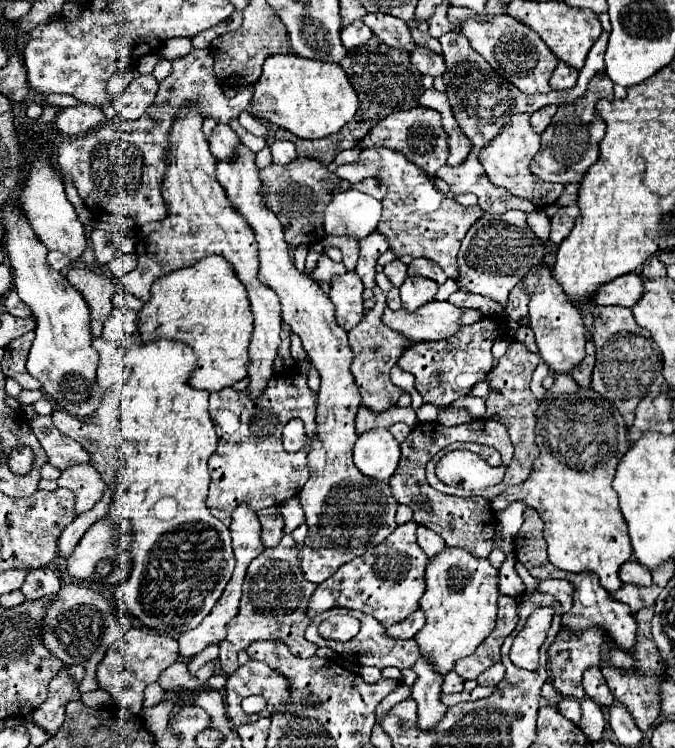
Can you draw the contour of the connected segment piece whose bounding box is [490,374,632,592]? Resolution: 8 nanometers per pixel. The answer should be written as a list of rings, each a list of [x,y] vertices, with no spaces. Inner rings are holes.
[[[556,374],[552,388],[538,400],[536,410],[536,446],[540,448],[540,456],[534,460],[534,468],[530,478],[518,486],[506,488],[494,500],[490,500],[494,512],[502,512],[512,502],[524,502],[526,506],[534,508],[542,522],[544,522],[544,538],[548,544],[548,558],[556,568],[564,568],[566,572],[582,572],[590,570],[598,574],[600,584],[614,592],[622,586],[618,578],[620,566],[630,560],[632,544],[628,536],[628,528],[624,516],[618,508],[618,496],[612,488],[612,478],[620,458],[626,454],[628,428],[622,420],[622,414],[610,400],[598,396],[592,388],[580,388],[570,374]]]

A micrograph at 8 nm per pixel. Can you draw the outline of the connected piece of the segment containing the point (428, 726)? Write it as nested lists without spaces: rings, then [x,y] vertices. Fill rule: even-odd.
[[[422,656],[414,664],[414,672],[418,674],[416,684],[412,686],[412,698],[418,702],[418,728],[424,732],[434,730],[434,726],[446,714],[446,706],[440,702],[442,676],[438,676],[432,664]]]

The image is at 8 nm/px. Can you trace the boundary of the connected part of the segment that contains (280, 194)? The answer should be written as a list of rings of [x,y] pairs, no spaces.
[[[296,158],[286,166],[270,164],[268,168],[260,170],[260,180],[262,180],[262,196],[264,196],[262,200],[280,220],[280,224],[284,228],[286,242],[290,244],[290,248],[296,248],[300,244],[304,244],[304,246],[316,244],[326,238],[326,232],[322,226],[324,224],[324,210],[330,204],[334,194],[356,188],[360,192],[374,196],[376,200],[384,200],[384,196],[386,196],[386,186],[382,184],[382,180],[368,178],[356,186],[350,186],[346,180],[340,180],[336,174],[328,172],[322,162],[312,160],[312,158]]]

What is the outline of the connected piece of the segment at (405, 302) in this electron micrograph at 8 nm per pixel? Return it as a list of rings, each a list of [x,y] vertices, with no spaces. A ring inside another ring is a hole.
[[[408,276],[406,282],[400,286],[400,298],[404,310],[418,310],[422,304],[432,302],[434,294],[438,292],[438,284],[430,278]]]

